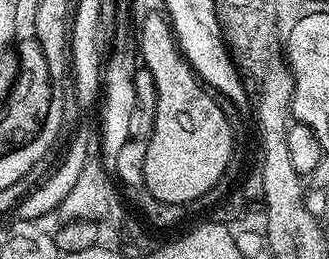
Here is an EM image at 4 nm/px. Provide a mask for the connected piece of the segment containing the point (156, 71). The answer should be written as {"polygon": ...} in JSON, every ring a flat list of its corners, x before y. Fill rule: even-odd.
{"polygon":[[152,24,151,31,140,34,140,68,150,75,150,84,154,87,154,133,148,136,147,158,145,169,145,187,156,199,168,203,184,204,188,200,202,200,205,188,212,188,216,174,235,163,234,132,226,121,226,116,213,104,211,93,207,91,195,71,187,65,186,58,178,47,170,29,158,28]]}

